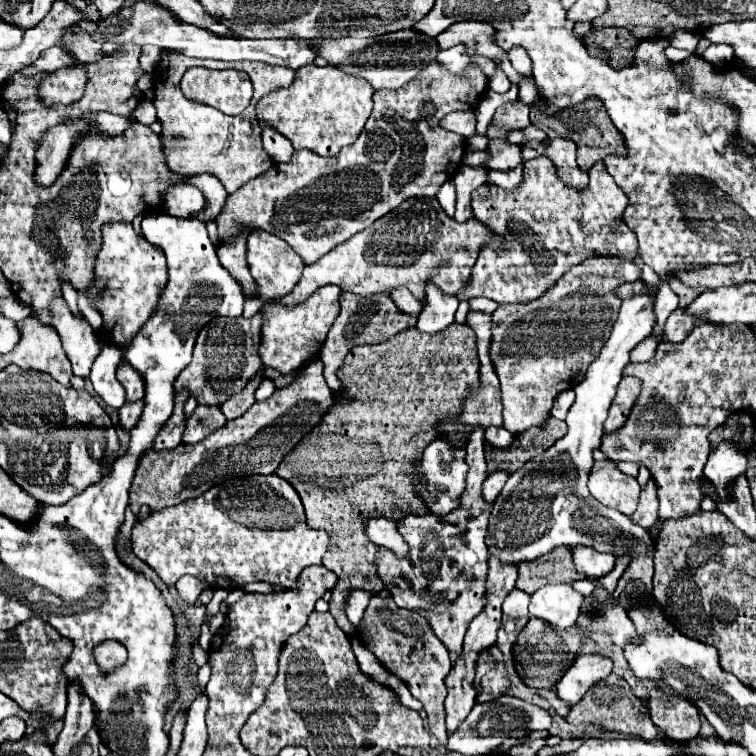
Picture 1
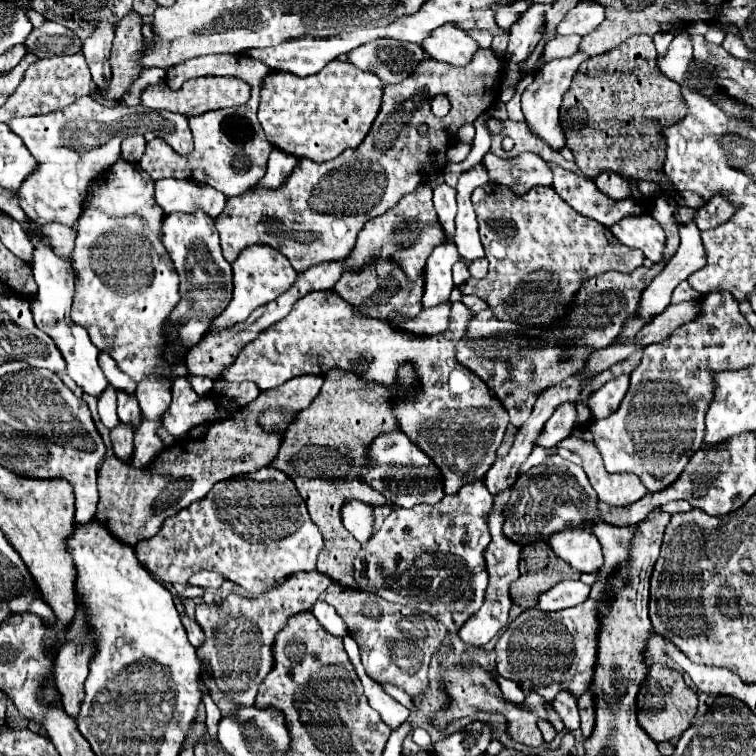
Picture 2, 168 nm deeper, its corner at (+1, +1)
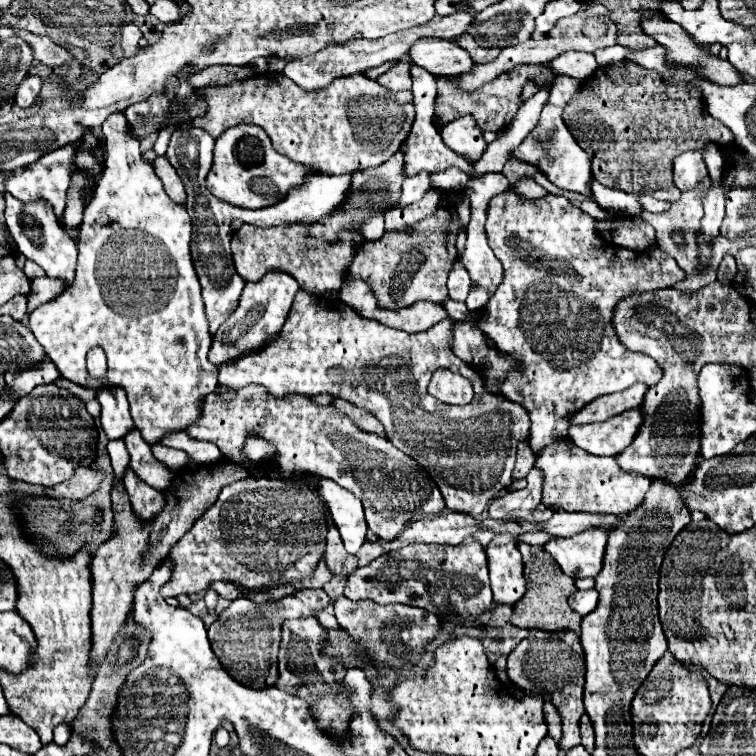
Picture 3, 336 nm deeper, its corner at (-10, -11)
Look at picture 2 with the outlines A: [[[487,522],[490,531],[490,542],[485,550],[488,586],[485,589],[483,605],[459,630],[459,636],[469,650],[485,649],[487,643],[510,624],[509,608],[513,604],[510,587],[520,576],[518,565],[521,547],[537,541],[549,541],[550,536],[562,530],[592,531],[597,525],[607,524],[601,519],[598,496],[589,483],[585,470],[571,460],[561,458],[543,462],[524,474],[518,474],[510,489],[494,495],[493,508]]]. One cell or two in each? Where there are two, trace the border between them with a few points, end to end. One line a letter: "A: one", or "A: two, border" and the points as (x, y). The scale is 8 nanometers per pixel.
A: two, border (510, 489), (507, 501), (502, 509), (503, 522), (501, 531), (506, 537), (521, 546)

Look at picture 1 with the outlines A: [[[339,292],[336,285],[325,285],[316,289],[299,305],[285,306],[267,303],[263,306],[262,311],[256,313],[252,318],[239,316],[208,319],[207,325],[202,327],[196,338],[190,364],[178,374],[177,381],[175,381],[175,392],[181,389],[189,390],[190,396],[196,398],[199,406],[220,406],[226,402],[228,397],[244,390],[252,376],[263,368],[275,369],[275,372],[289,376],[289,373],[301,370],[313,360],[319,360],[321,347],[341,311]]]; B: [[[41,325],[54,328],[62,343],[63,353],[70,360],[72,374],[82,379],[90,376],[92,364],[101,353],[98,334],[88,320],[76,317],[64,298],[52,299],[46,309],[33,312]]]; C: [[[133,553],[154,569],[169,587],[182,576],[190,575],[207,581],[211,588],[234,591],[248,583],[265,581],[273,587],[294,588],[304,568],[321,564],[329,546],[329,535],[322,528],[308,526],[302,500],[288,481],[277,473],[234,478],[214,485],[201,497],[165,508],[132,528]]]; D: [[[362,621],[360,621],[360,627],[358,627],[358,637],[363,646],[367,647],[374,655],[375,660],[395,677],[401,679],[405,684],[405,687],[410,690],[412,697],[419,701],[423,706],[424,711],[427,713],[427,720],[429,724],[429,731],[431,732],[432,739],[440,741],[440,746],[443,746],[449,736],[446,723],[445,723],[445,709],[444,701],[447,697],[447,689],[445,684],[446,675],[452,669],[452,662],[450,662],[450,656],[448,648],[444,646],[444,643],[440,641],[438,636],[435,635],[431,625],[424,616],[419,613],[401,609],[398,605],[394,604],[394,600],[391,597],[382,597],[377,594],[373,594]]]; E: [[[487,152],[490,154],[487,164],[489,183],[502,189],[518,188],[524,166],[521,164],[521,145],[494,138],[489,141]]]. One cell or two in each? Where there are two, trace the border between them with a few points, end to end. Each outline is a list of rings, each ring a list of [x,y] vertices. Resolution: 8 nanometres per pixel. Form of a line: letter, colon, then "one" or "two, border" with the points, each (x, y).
A: two, border (262, 311), (260, 341), (257, 352), (258, 359), (263, 367)
B: one
C: one
D: one
E: two, border (520, 164), (508, 170), (488, 169)

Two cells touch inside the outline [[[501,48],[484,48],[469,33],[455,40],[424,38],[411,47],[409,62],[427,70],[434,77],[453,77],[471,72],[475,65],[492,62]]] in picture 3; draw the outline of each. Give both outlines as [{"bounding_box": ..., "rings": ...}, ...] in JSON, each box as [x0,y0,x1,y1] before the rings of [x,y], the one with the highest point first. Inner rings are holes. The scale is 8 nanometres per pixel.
[{"bounding_box":[453,33,501,65],"rings":[[[469,33],[460,35],[453,41],[456,42],[456,44],[459,44],[460,48],[464,48],[464,50],[468,52],[475,65],[492,62],[492,60],[495,60],[501,52],[501,48],[481,47],[481,45],[478,45],[477,42],[474,41],[474,38],[472,38]]]},{"bounding_box":[409,38,475,77],"rings":[[[424,38],[418,40],[411,47],[409,53],[409,62],[420,68],[427,70],[434,77],[453,77],[456,75],[465,75],[471,72],[471,68],[475,67],[472,57],[464,48],[460,48],[453,40],[442,40],[437,38]]]}]

